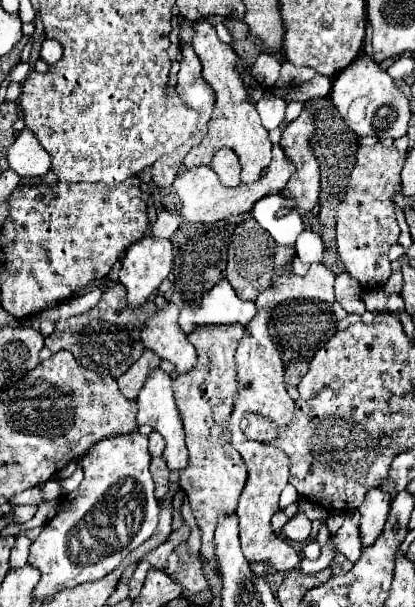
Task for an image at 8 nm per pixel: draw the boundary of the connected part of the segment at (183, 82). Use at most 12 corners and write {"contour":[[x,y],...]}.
{"contour":[[180,26],[182,68],[178,94],[198,110],[198,130],[214,108],[214,90],[202,78],[192,48],[194,28]]}

